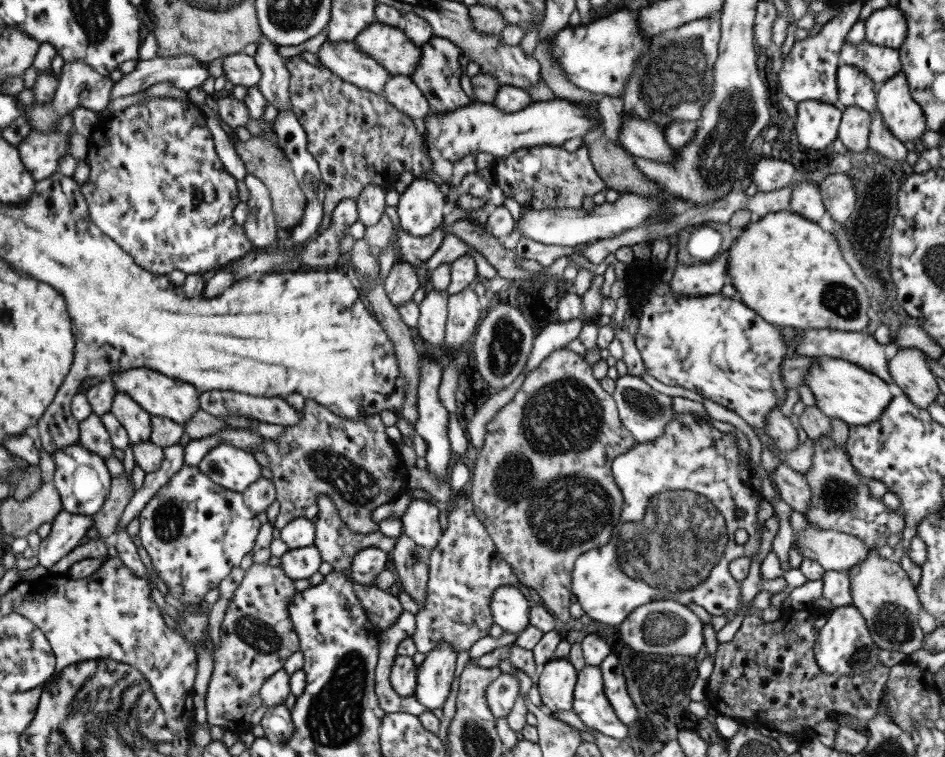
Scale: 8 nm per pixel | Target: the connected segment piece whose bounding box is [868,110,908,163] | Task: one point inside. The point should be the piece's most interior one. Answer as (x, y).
(880, 140)

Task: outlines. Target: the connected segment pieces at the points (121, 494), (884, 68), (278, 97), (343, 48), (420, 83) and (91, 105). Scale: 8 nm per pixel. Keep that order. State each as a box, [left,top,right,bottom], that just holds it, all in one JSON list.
[[93,471,134,540],[838,41,900,85],[252,35,291,112],[315,42,389,94],[411,36,470,113],[28,61,113,134]]

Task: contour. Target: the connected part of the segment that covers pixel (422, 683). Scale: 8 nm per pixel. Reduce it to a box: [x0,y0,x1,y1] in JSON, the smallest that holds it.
[414,640,456,709]

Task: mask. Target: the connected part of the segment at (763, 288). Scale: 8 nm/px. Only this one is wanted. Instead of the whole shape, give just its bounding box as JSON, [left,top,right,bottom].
[726,210,874,332]

